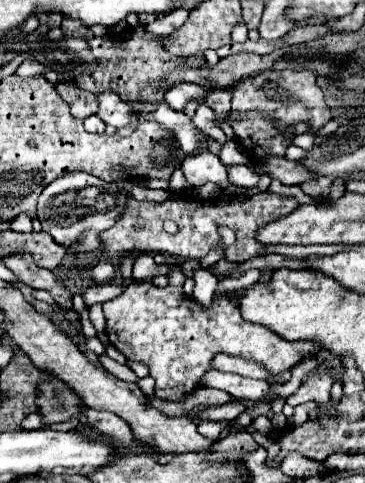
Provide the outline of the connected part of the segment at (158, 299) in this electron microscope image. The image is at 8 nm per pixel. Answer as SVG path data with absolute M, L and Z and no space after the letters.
M180 269L172 271L168 279L170 283L166 289L158 289L150 281L133 280L120 296L102 304L110 343L130 361L148 365L160 399L182 399L196 389L216 353L228 353L232 357L260 363L272 377L276 377L320 349L316 343L284 341L266 327L244 321L240 317L236 295L220 295L210 309L202 309L196 301L184 297L184 275Z

